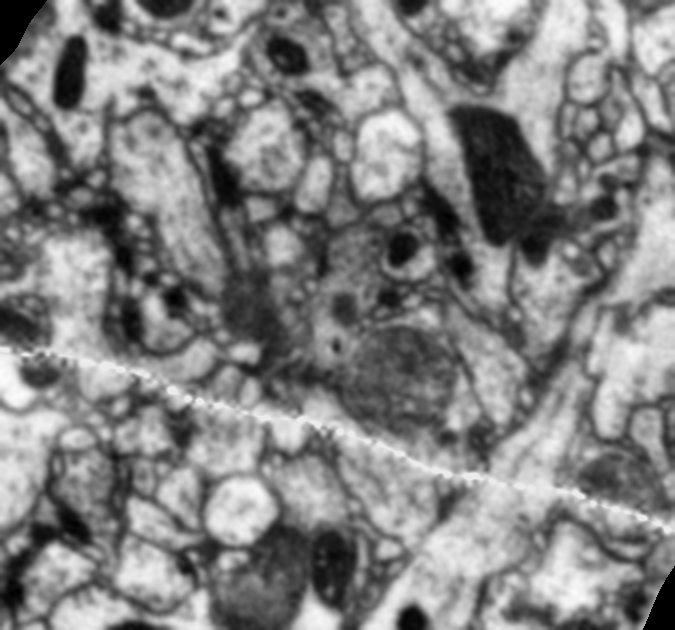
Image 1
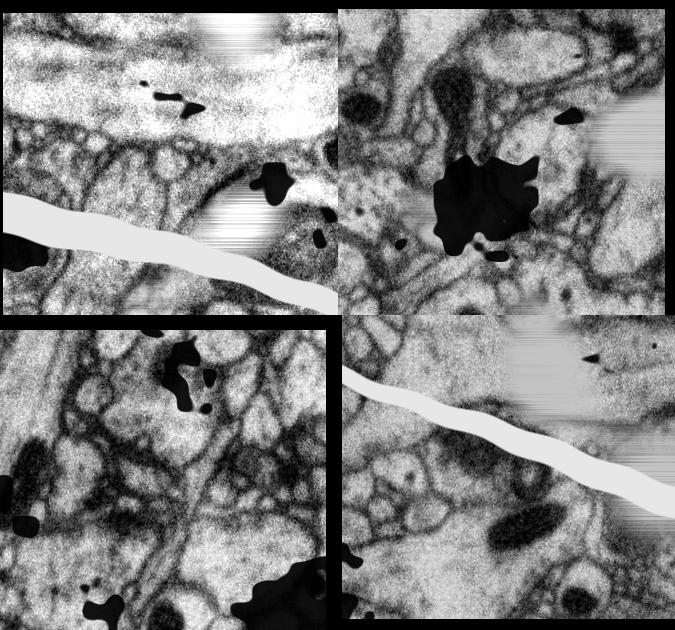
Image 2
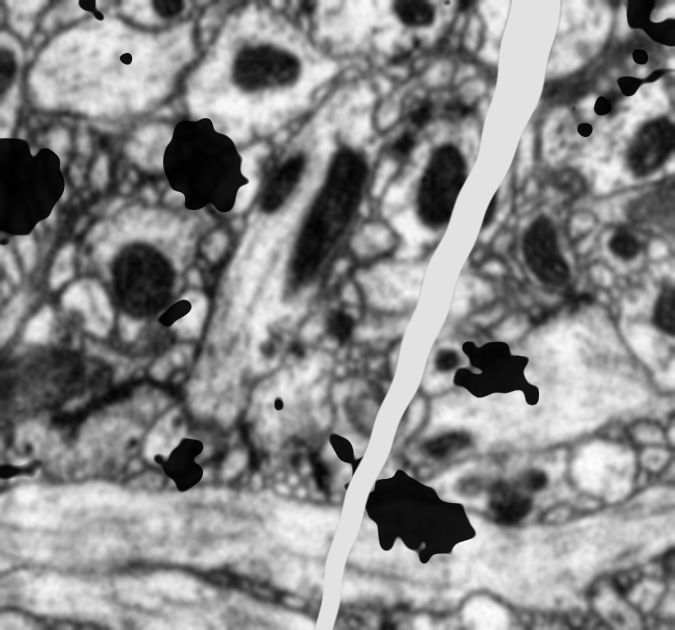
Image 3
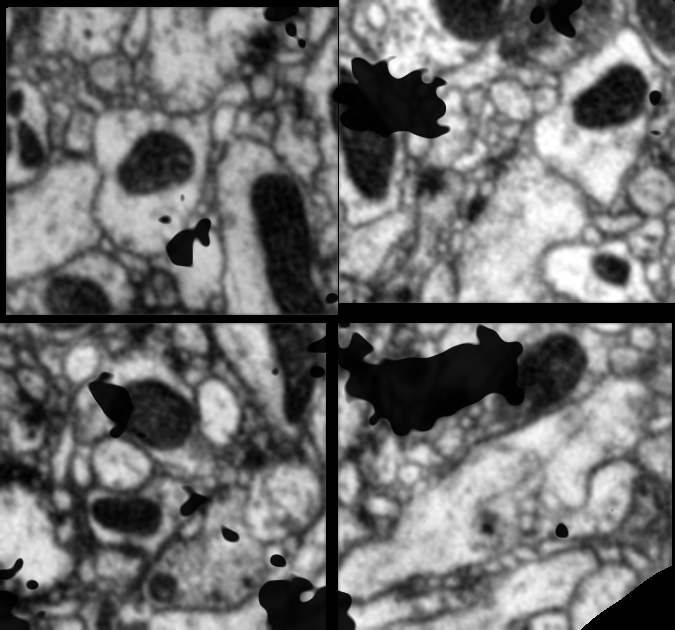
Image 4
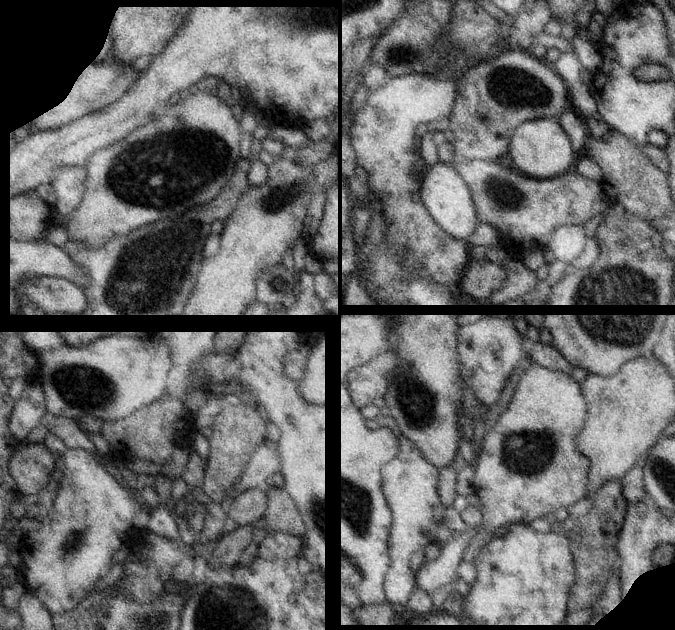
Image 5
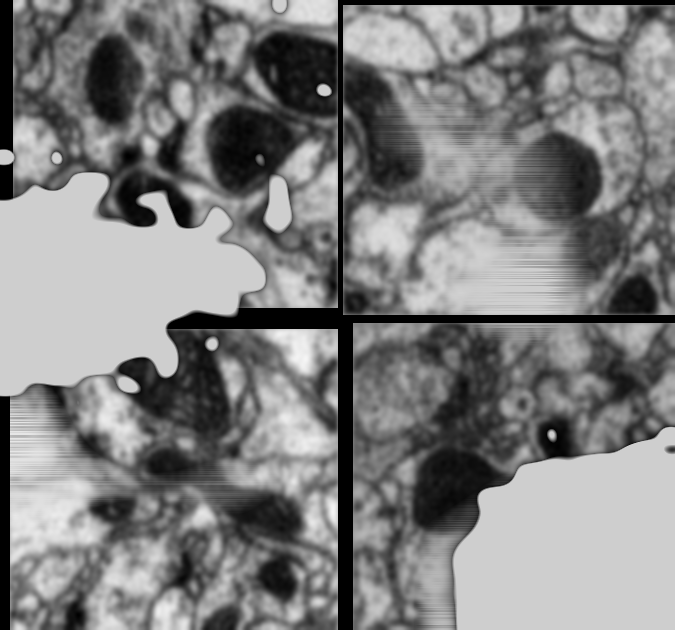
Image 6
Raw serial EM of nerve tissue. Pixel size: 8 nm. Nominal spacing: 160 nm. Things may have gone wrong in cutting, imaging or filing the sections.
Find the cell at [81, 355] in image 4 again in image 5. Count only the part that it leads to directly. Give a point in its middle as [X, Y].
[567, 242]

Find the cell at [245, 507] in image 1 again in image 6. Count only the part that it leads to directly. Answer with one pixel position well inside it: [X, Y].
[599, 12]

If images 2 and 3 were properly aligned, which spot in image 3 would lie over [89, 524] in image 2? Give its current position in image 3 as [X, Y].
[230, 128]

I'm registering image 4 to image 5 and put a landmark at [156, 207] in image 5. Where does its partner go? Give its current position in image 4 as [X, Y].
[516, 450]

